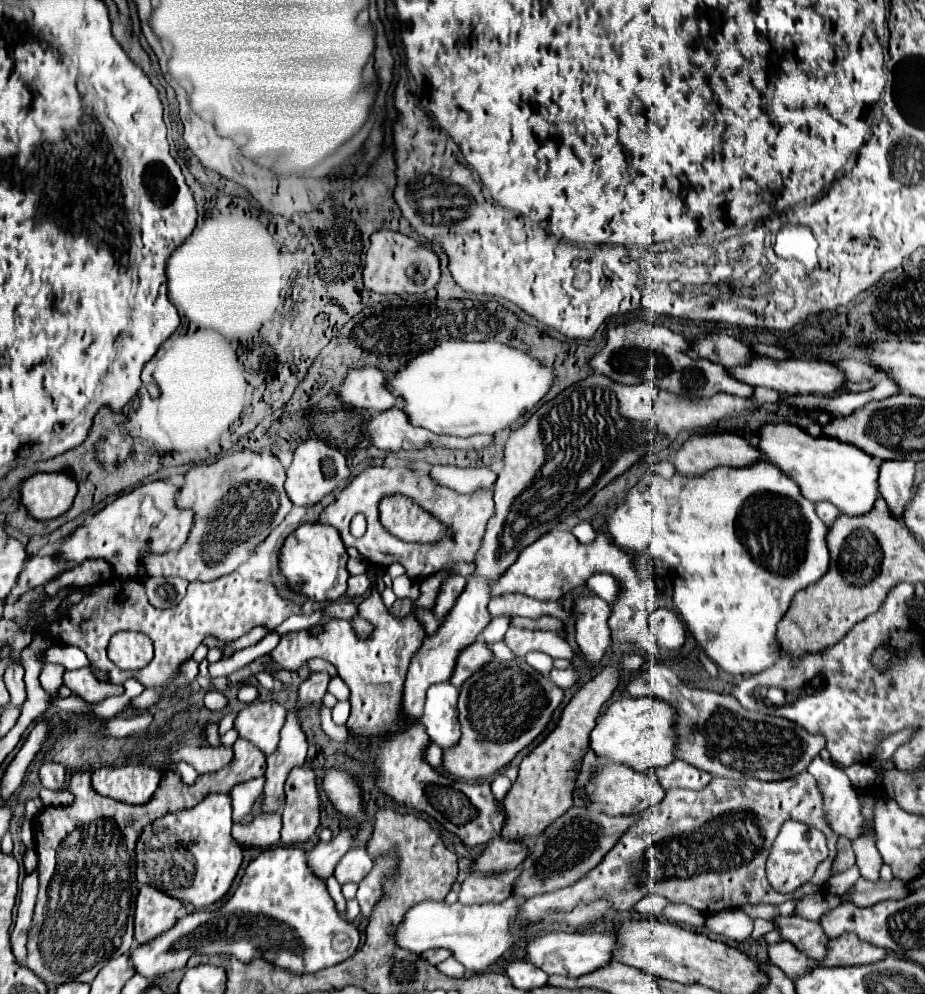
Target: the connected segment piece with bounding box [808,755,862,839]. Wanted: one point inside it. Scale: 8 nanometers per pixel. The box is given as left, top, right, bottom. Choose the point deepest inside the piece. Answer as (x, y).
(841, 801)

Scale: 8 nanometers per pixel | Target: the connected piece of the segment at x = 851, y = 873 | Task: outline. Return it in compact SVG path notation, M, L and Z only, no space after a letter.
M858 865L842 871L840 875L834 877L834 881L830 881L830 891L834 891L834 895L844 895L848 887L852 887L856 881L860 879L860 869Z

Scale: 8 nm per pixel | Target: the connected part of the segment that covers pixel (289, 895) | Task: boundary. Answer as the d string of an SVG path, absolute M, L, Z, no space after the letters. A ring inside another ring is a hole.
M276 847L264 851L254 861L250 861L232 897L234 899L224 907L224 911L220 907L216 911L182 913L178 923L170 931L166 931L166 935L160 935L158 939L146 945L138 945L130 953L130 961L134 963L136 971L146 977L152 977L162 971L182 969L192 953L232 953L246 963L254 957L264 957L276 967L286 967L288 971L294 973L314 973L346 961L348 957L354 955L354 951L360 945L358 929L338 915L338 911L334 909L334 901L326 891L326 883L312 875L306 863L306 855L298 847ZM286 947L288 947L288 963L280 963L282 959L286 959L286 955L282 955Z

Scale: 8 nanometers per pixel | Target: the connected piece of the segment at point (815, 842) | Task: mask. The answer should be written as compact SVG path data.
M788 820L782 825L782 829L774 841L772 853L768 857L768 863L766 863L768 881L776 891L792 893L812 879L816 867L826 857L828 857L828 847L826 847L826 837L822 831L818 831L810 825L804 825L800 821Z

